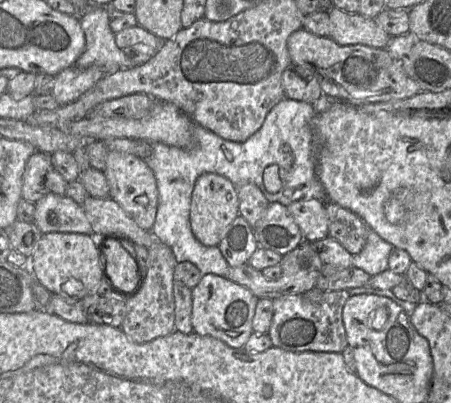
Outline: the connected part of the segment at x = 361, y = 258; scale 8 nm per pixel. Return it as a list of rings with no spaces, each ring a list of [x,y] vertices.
[[[368,230],[361,251],[352,256],[352,266],[371,276],[388,270],[388,257],[394,247],[384,241],[374,231]]]

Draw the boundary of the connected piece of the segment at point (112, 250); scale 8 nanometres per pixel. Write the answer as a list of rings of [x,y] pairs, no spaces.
[[[115,240],[103,244],[107,272],[113,283],[124,290],[131,290],[136,283],[136,268],[124,248]]]

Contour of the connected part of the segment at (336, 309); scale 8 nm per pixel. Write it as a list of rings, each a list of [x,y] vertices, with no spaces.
[[[334,290],[323,292],[319,302],[310,302],[302,295],[285,295],[272,299],[273,317],[267,332],[272,345],[291,352],[339,352],[347,346],[345,329],[342,321],[342,309],[346,300],[350,297],[347,290]]]

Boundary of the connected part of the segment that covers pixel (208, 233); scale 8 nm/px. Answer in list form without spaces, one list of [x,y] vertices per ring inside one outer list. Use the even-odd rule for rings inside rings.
[[[215,173],[197,177],[191,196],[190,227],[194,237],[204,246],[217,246],[232,221],[239,215],[237,187]]]

